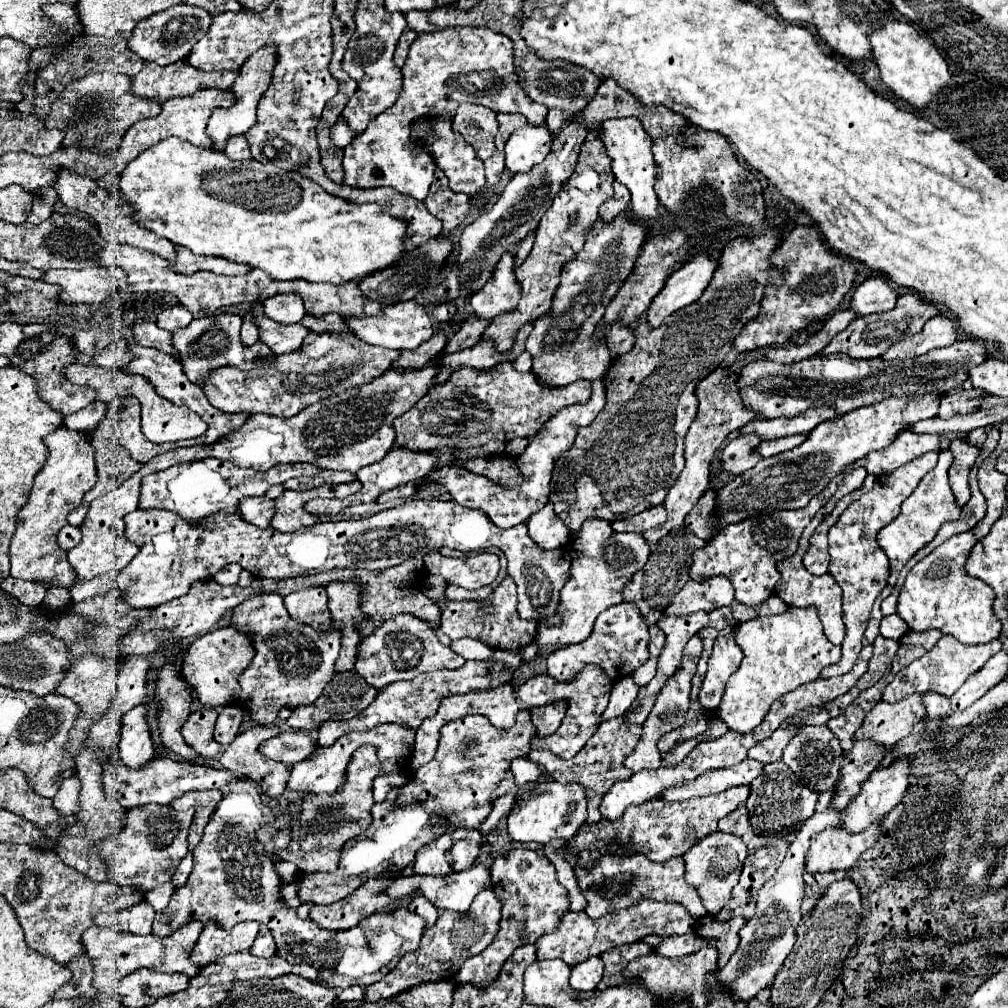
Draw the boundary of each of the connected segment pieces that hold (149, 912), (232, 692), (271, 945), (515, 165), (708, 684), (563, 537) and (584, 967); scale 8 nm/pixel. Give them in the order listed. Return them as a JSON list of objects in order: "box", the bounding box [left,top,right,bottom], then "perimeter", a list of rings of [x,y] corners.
[{"box":[94,901,154,935],"perimeter":[[[140,901],[138,905],[128,907],[124,911],[118,911],[112,915],[98,915],[94,921],[104,927],[110,927],[114,931],[148,935],[152,929],[152,919],[154,919],[152,905],[148,901]]]},{"box":[180,625,252,707],"perimeter":[[[230,625],[198,637],[186,651],[180,673],[184,679],[188,679],[190,687],[196,691],[202,705],[220,707],[238,701],[240,695],[238,675],[242,667],[246,667],[250,661],[252,661],[252,643],[248,643],[248,637],[240,635],[240,631],[236,631]]]},{"box":[250,927,277,958],"perimeter":[[[266,927],[260,929],[260,933],[258,933],[258,937],[256,937],[250,953],[263,958],[270,958],[277,953],[274,937],[272,937],[272,933]]]},{"box":[506,125,552,173],"perimeter":[[[530,125],[516,129],[506,143],[506,167],[512,173],[522,173],[540,163],[552,147],[552,133],[548,125]]]},{"box":[700,627,744,709],"perimeter":[[[736,627],[722,629],[714,643],[714,653],[708,661],[708,673],[700,689],[700,703],[708,709],[716,709],[720,705],[726,681],[740,667],[740,661],[744,657],[736,647],[734,631]]]},{"box":[528,501,570,549],"perimeter":[[[548,501],[544,509],[540,509],[536,515],[528,519],[528,531],[530,537],[538,543],[542,549],[558,549],[568,543],[570,535],[564,527],[564,521],[554,513],[552,503]]]},{"box":[570,957,604,991],"perimeter":[[[590,957],[590,959],[572,967],[570,985],[576,991],[592,991],[592,989],[596,989],[596,985],[602,979],[602,971],[604,971],[602,959],[600,957]]]}]

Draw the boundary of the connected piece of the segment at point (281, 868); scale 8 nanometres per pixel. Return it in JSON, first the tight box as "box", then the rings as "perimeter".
{"box":[275,861,298,883],"perimeter":[[[276,861],[275,867],[278,867],[278,875],[282,879],[282,883],[294,883],[298,879],[298,871],[296,865],[288,861]]]}

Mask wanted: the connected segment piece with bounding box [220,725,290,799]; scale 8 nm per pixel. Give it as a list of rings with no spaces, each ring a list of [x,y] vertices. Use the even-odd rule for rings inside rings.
[[[254,725],[254,727],[246,729],[246,731],[242,731],[242,733],[234,739],[234,743],[228,745],[228,749],[224,751],[224,755],[220,757],[222,767],[224,767],[224,769],[238,771],[238,773],[244,773],[244,775],[250,777],[252,781],[256,781],[268,797],[272,797],[272,799],[280,797],[282,791],[286,789],[286,781],[288,781],[288,775],[290,775],[290,767],[284,765],[284,763],[278,763],[278,761],[272,761],[272,759],[264,757],[264,755],[260,753],[260,749],[258,749],[262,741],[272,739],[272,737],[276,737],[276,735],[280,735],[280,733],[282,733],[282,729],[280,729],[278,725],[268,725],[268,727],[264,727],[264,725]]]

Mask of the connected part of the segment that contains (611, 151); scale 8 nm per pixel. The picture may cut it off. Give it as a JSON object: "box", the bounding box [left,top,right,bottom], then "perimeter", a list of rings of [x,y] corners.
{"box":[598,117,658,221],"perimeter":[[[636,117],[628,119],[608,119],[600,125],[598,129],[600,139],[604,141],[604,147],[608,151],[608,157],[612,159],[612,171],[614,177],[628,187],[632,193],[630,201],[630,211],[636,221],[654,221],[658,219],[658,197],[654,193],[654,183],[656,183],[656,163],[652,159],[652,139],[644,131],[642,121]]]}

